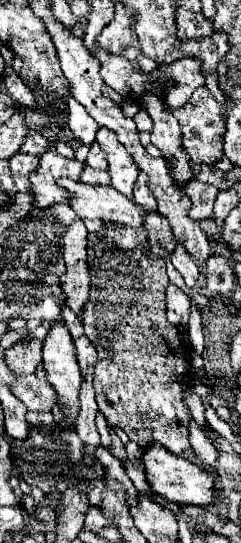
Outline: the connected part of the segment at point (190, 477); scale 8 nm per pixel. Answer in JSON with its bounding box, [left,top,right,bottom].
[142,447,218,507]

